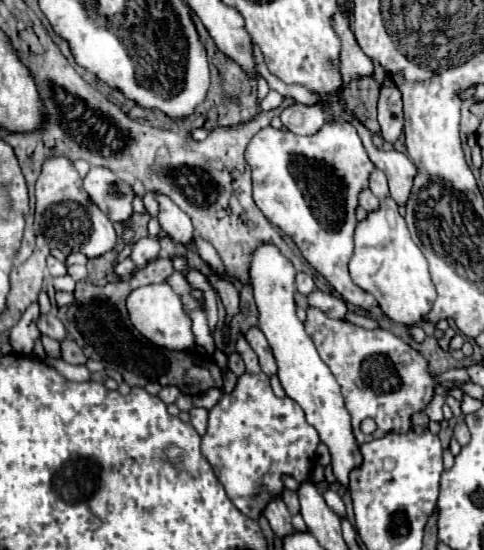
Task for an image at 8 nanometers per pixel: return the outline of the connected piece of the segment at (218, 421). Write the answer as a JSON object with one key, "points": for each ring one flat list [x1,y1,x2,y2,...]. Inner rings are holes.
{"points":[[239,334,237,352,245,362,245,374,239,378,231,394,209,410,207,434,201,440,201,452,213,466,215,476,223,484,229,500,257,520,273,496,283,492,283,474,293,476,297,482,311,478,315,450,319,444,317,430,307,424,305,412,295,400,277,398,269,386,269,376,261,372,257,354,251,350,243,334]]}

